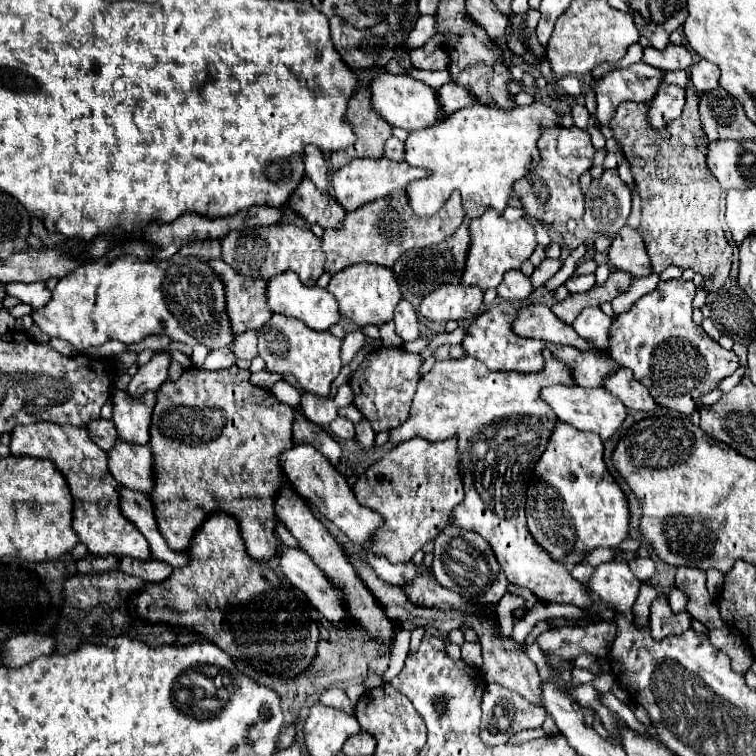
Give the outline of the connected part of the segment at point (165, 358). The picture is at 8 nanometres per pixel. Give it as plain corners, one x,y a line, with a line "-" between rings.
156,351
148,363
138,367
138,373
128,385
128,393
132,397
142,397
144,391
158,391
158,387
168,379
170,363
172,355
168,351

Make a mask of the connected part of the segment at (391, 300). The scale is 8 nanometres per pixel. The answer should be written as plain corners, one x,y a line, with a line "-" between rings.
362,263
362,265
350,265
342,269
340,273
332,275
328,287
326,287
338,301
340,313
354,321
356,325
382,325
392,321
394,307
402,299
402,293
398,289
398,283
394,279
392,269
388,267
378,267
372,263

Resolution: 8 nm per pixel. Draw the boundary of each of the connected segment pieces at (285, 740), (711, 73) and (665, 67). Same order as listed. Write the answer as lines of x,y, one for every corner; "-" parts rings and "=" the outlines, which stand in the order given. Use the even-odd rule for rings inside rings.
292,724
286,728
284,728
278,740
278,749
285,749
289,747
293,741
296,733
296,724
=
700,59
690,67
690,81
700,93
714,91
718,87
718,77
720,77
718,67
706,59
=
668,43
664,49
646,47
642,61
646,65
660,67
662,71
678,71
678,69
688,69
694,63
694,57
686,47

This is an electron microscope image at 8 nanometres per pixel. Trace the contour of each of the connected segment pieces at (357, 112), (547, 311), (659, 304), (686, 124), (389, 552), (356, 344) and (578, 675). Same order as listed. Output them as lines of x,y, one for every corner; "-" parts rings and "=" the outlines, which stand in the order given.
360,87
348,103
346,109
346,123
350,123
352,131
356,133
356,143
342,151
332,151
330,163
334,169
340,169
348,165
356,157
382,157
384,141
392,137
392,127
380,119
374,111
370,111
370,91
366,87
=
542,303
534,307
532,305
524,307
518,319
514,321
514,331
524,337
536,337
560,345
572,345
578,347
580,351
600,351
594,347
594,343
580,337
572,325
560,323
560,319
552,315
552,309
=
670,279
640,297
630,311
616,315
610,325
608,355
622,367
632,369
634,377
648,387
660,407
692,415
698,399
718,387
722,379
738,369
738,355
722,349
718,341
692,321
692,299
696,287
692,281
=
686,87
686,105
682,117
672,121
660,133
652,133
652,129
644,121
646,107
648,105
640,103
624,103
624,107
618,107
614,121
610,121
610,129
614,131
614,137
630,163
636,189
642,197
642,221
638,233
646,245
652,263
652,273
660,275
670,265
676,265
680,269
694,269
696,273
702,273
708,291
718,291
728,279
728,271
732,265
732,247
724,235
720,219
722,185
718,183
718,179
714,179
714,175
706,165
708,139
706,133
702,131
702,123
698,117
698,93
692,87
=
414,437
400,443
368,467
352,489
356,497
362,497
364,507
370,507
384,517
382,527
374,531
374,547
370,547
370,551
390,559
390,563
408,563
416,551
438,537
450,523
452,509
464,499
456,439
428,443
=
362,331
346,333
346,337
344,337
344,341
342,341
342,363
344,363
344,365
348,365
346,361
350,361
350,359
356,357
356,353
360,351
364,339
366,339
366,337
364,337
=
574,667
574,669
572,669
570,687
574,687
574,685
584,685
584,683
592,683
592,679
594,679
594,673
590,673
588,669
578,669
578,667

